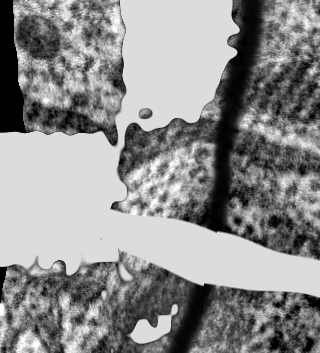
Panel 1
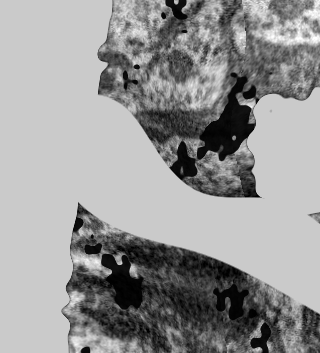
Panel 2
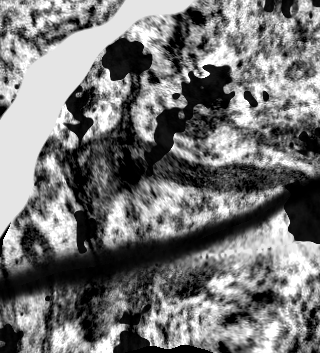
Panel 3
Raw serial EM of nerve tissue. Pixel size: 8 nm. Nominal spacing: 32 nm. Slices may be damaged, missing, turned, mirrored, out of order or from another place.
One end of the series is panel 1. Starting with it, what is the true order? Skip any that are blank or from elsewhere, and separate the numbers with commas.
1, 2, 3

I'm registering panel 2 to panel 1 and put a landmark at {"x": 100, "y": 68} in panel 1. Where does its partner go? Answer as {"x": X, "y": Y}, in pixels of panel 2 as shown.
{"x": 311, "y": 2}

